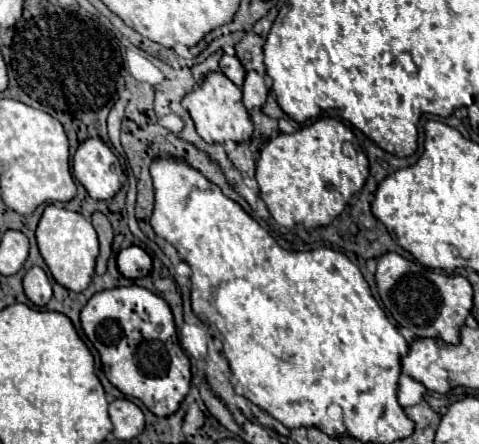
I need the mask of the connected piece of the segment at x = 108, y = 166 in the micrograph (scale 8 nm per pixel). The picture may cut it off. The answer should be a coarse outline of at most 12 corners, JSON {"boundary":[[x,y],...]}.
{"boundary":[[100,136],[78,146],[74,176],[92,198],[120,190],[120,160]]}

